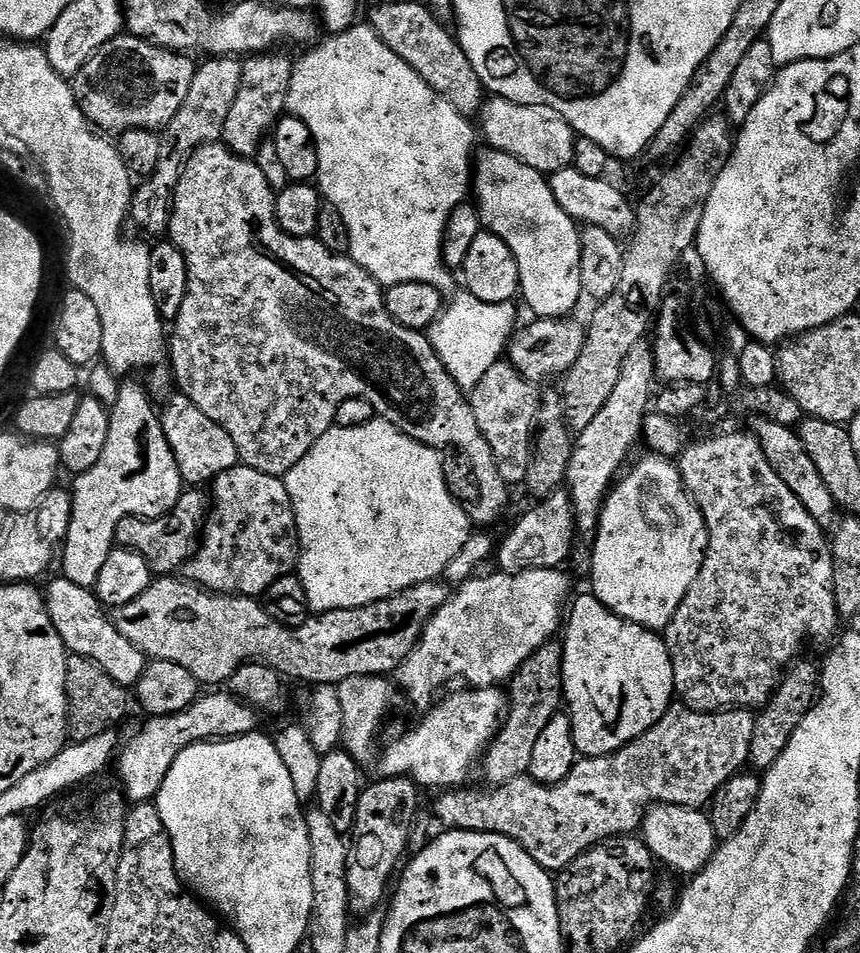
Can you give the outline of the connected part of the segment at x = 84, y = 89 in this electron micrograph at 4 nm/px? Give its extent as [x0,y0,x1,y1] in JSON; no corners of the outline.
[71,34,198,134]

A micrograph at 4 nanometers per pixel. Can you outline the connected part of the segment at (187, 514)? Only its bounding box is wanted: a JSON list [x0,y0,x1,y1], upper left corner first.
[116,490,210,578]

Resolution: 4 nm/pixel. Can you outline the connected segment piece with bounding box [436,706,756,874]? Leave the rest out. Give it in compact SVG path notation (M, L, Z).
M673 706L657 724L646 730L646 734L634 738L634 742L622 746L617 752L577 759L570 774L566 774L562 782L539 784L525 774L514 778L509 784L489 787L489 792L457 786L437 795L440 797L436 800L436 816L448 830L498 834L510 838L526 849L538 866L547 872L559 874L583 852L592 851L611 841L614 836L635 833L643 825L644 813L655 805L673 804L703 809L716 795L716 791L748 764L755 721L755 715L748 710L696 712L692 708Z

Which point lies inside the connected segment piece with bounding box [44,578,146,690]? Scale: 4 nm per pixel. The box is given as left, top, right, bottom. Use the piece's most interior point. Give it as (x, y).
(81, 620)

